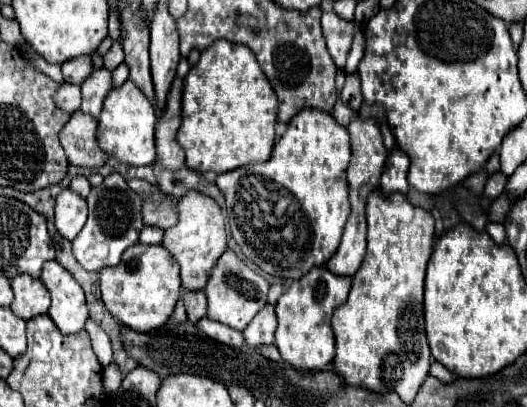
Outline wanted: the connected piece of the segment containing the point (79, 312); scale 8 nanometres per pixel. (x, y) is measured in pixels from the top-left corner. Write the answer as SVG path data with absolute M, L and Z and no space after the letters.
M51 260L43 264L41 280L45 288L51 292L49 316L55 322L55 326L63 334L75 334L83 330L89 314L83 288L75 282L75 278L55 260Z

